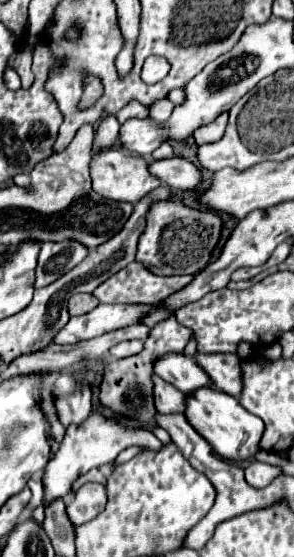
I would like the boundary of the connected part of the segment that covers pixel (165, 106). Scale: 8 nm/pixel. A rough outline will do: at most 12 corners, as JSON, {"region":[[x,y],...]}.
{"region":[[169,98],[155,102],[149,116],[155,122],[163,122],[173,112]]}

